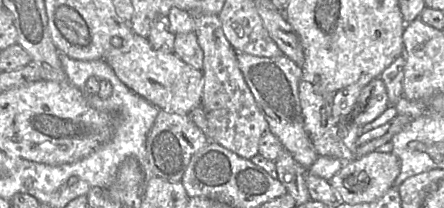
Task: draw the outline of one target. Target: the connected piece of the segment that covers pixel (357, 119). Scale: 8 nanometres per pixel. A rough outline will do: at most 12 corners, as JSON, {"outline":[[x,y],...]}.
{"outline":[[382,79],[360,92],[351,120],[359,127],[389,106]]}

